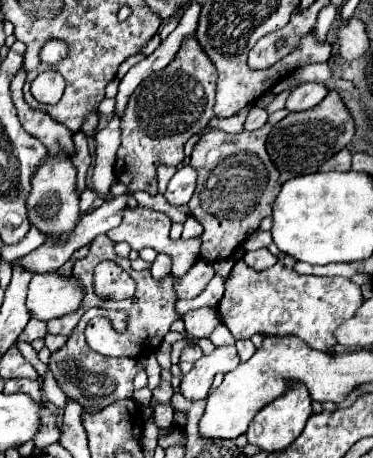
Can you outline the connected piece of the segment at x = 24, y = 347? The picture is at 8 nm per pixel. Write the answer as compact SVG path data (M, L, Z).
M18 341L16 347L18 347L18 351L20 351L20 353L22 353L22 355L24 355L24 357L26 357L26 359L28 359L36 369L38 369L40 379L42 379L42 377L44 377L44 371L46 371L48 367L38 359L38 353L32 349L32 345L28 345L28 343L20 343L20 341Z

